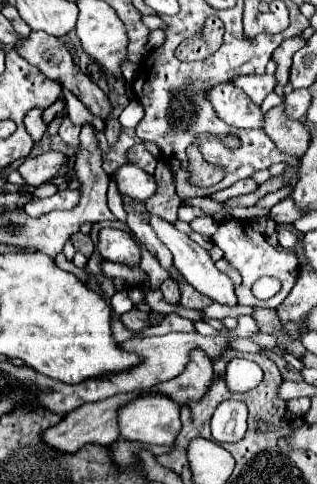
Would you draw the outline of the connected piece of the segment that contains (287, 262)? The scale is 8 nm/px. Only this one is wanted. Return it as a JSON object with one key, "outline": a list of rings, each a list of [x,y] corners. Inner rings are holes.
{"outline":[[[230,219],[226,223],[220,223],[220,229],[218,233],[212,237],[214,245],[218,245],[224,255],[226,255],[226,261],[240,273],[242,277],[242,285],[236,287],[236,297],[238,297],[238,303],[242,305],[250,305],[250,307],[278,307],[286,295],[290,293],[290,289],[294,287],[294,281],[298,279],[298,267],[296,267],[296,255],[294,251],[278,251],[276,247],[268,245],[266,243],[266,237],[258,231],[252,229],[250,223],[238,223],[238,219]],[[260,277],[276,277],[280,283],[282,283],[282,289],[280,293],[276,293],[272,299],[256,299],[254,293],[252,293],[252,285],[260,279]]]}

